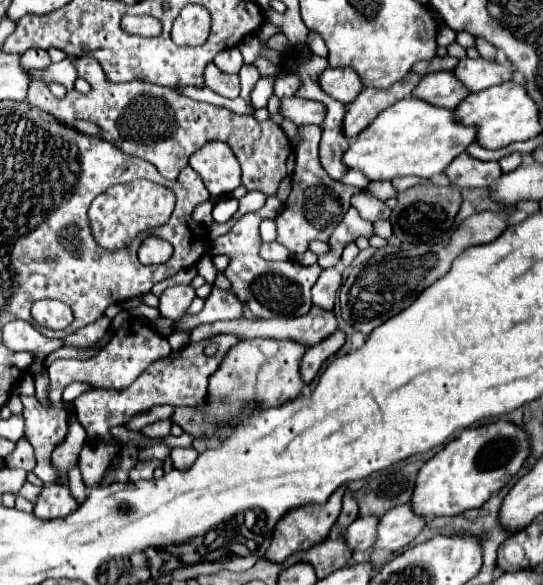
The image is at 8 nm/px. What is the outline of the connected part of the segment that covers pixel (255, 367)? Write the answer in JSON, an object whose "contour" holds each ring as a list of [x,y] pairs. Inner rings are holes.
{"contour":[[[253,338],[241,342],[239,346],[233,346],[233,350],[223,360],[223,366],[213,374],[209,382],[207,410],[187,410],[187,406],[175,408],[171,422],[177,422],[185,432],[191,432],[193,436],[201,436],[203,432],[217,436],[219,430],[225,430],[223,426],[219,426],[219,422],[231,418],[235,410],[243,410],[245,404],[255,402],[255,412],[259,412],[263,408],[279,406],[289,402],[291,398],[297,398],[305,386],[299,374],[299,362],[305,350],[307,346],[299,342],[273,338]]]}

